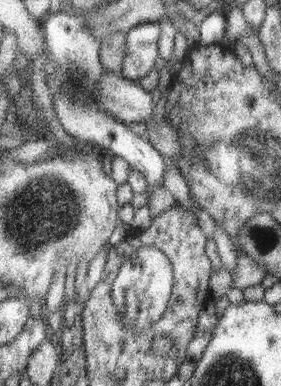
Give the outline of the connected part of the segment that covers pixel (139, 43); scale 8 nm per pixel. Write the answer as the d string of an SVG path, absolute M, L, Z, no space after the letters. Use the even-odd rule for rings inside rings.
M160 23L137 26L128 33L127 56L123 60L122 76L132 81L145 78L159 60Z

